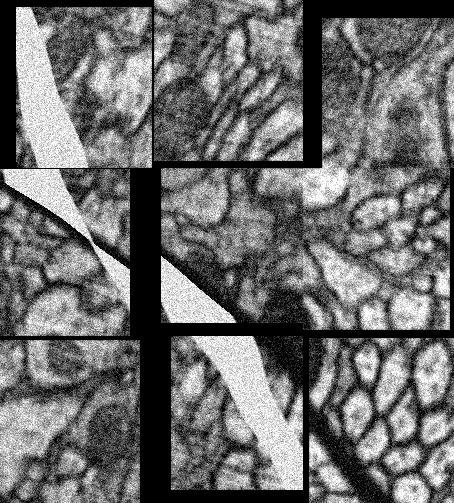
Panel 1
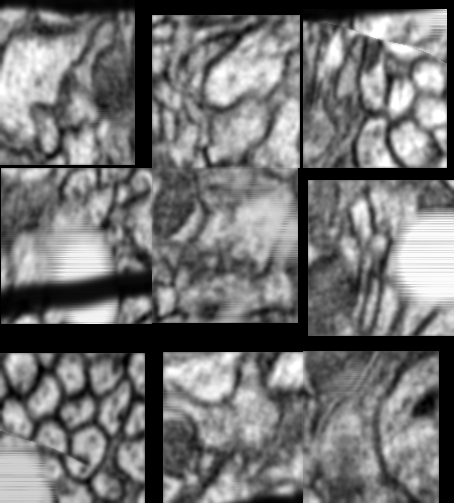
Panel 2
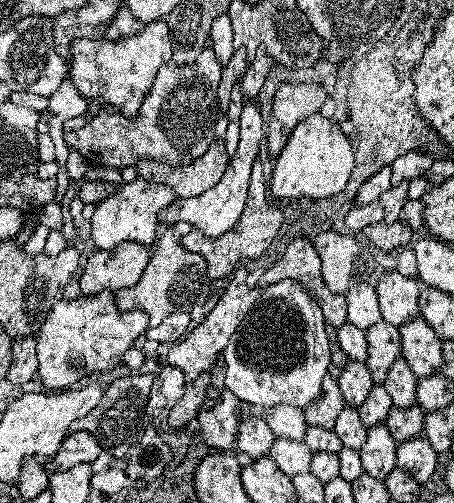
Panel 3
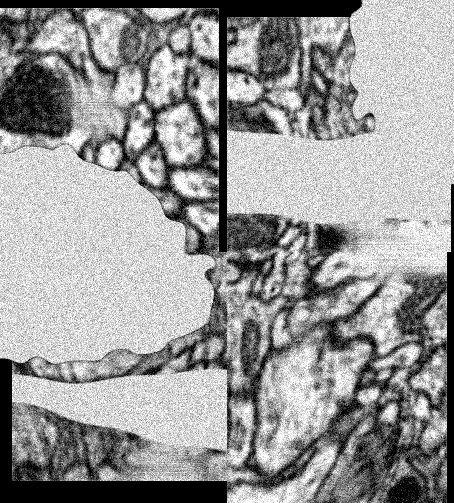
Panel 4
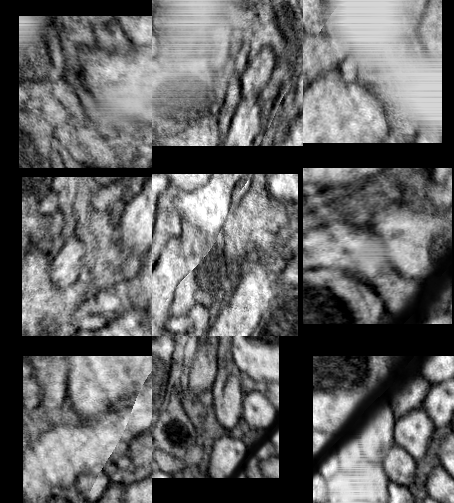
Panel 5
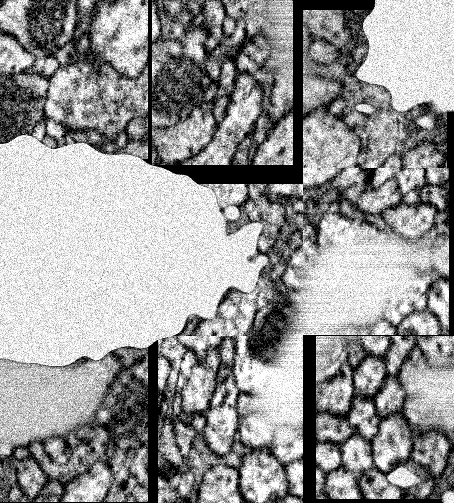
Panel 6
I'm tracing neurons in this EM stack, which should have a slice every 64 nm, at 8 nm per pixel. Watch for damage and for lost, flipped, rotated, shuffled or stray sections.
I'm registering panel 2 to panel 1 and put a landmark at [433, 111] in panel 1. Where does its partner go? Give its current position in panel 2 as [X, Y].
[368, 437]

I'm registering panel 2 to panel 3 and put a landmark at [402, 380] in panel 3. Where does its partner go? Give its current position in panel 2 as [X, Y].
[72, 361]

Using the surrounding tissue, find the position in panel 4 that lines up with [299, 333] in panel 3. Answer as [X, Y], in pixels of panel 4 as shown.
[65, 107]

